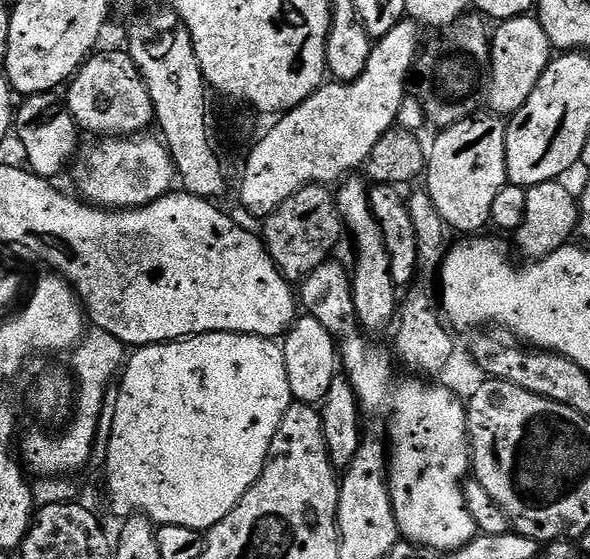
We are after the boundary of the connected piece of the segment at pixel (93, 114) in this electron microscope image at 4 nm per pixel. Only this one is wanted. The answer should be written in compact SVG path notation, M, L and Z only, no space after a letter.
M99 50L88 56L83 67L66 85L65 103L76 125L84 133L96 132L99 138L135 138L155 124L153 98L149 98L149 90L141 78L139 67L126 50Z

